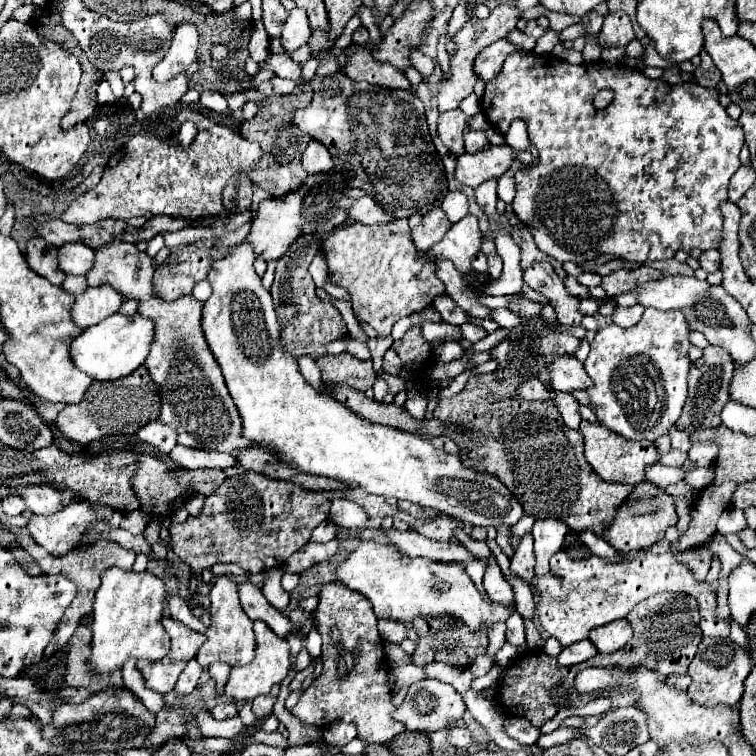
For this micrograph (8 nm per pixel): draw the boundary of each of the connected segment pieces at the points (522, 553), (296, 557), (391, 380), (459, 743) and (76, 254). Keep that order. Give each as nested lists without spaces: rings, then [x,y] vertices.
[[[526,535],[520,539],[520,545],[514,551],[514,557],[510,559],[510,573],[524,583],[532,583],[534,579],[534,547],[532,547],[532,535]]]
[[[332,539],[328,543],[308,541],[296,553],[292,553],[292,557],[284,563],[284,571],[286,573],[302,573],[312,565],[330,559],[336,551],[338,551],[338,539]]]
[[[380,371],[380,375],[386,379],[386,383],[388,383],[388,389],[390,389],[390,393],[392,395],[396,395],[398,391],[406,391],[406,379],[402,379],[402,377],[394,377],[394,375],[388,375],[388,373],[384,373],[384,371]]]
[[[452,727],[448,733],[450,745],[454,745],[460,751],[466,751],[472,745],[472,733],[466,727]]]
[[[66,243],[58,247],[58,265],[64,273],[84,275],[94,261],[94,251],[80,243]]]

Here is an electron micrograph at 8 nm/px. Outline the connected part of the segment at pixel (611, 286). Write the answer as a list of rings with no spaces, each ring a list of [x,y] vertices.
[[[640,265],[640,269],[634,269],[634,271],[614,271],[610,273],[608,277],[602,277],[602,283],[600,287],[606,291],[606,297],[614,299],[622,293],[630,293],[632,289],[636,289],[638,285],[646,283],[646,281],[656,281],[656,279],[662,279],[662,273],[658,269],[648,269],[646,265]]]

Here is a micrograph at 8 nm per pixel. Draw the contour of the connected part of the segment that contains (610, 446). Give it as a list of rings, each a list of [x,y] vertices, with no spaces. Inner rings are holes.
[[[580,421],[578,431],[584,437],[586,461],[604,481],[618,481],[618,483],[630,483],[630,485],[642,483],[644,467],[658,461],[656,445],[650,441],[624,441],[622,437],[616,437],[616,433],[604,429],[604,425],[590,423],[590,421]]]

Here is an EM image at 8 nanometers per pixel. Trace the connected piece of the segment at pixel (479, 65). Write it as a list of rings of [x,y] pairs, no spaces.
[[[500,39],[500,41],[488,45],[484,49],[484,53],[480,53],[480,57],[476,57],[476,75],[480,79],[484,79],[484,81],[490,81],[492,77],[496,77],[500,73],[504,59],[508,55],[512,55],[512,53],[522,53],[522,55],[526,53],[526,55],[530,55],[532,51],[524,51],[518,45],[510,43],[508,39]]]

